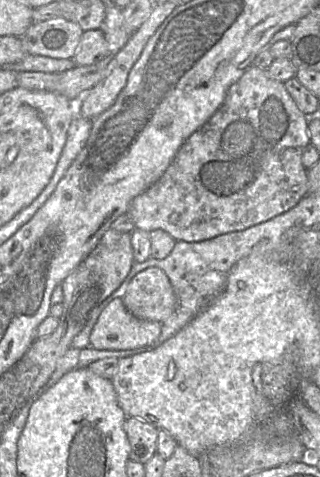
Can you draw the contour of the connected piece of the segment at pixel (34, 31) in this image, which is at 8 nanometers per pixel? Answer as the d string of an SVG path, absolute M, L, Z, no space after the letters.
M57 17L33 22L20 38L28 54L55 59L73 59L83 32L75 21Z

